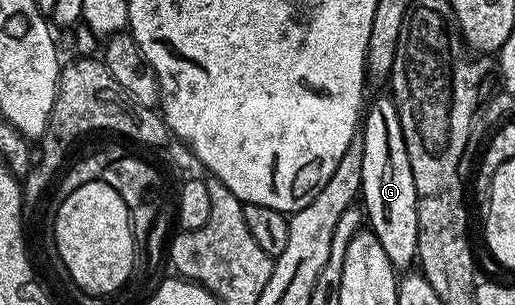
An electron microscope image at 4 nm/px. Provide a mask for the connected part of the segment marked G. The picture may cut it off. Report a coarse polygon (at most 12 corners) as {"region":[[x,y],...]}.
{"region":[[392,96],[359,125],[359,197],[394,269],[414,264],[415,175]]}

